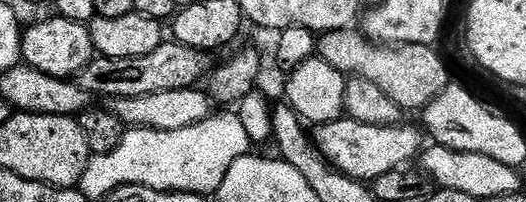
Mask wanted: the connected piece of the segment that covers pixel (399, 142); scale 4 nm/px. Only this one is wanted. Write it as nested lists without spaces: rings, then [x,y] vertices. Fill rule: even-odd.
[[[340,119],[328,125],[318,126],[314,130],[313,140],[319,154],[337,171],[352,177],[355,181],[373,183],[389,171],[410,166],[407,164],[415,156],[415,160],[420,156],[425,145],[424,134],[418,128],[415,130],[413,126],[407,124],[403,123],[398,127],[393,125],[373,127],[350,119]]]

